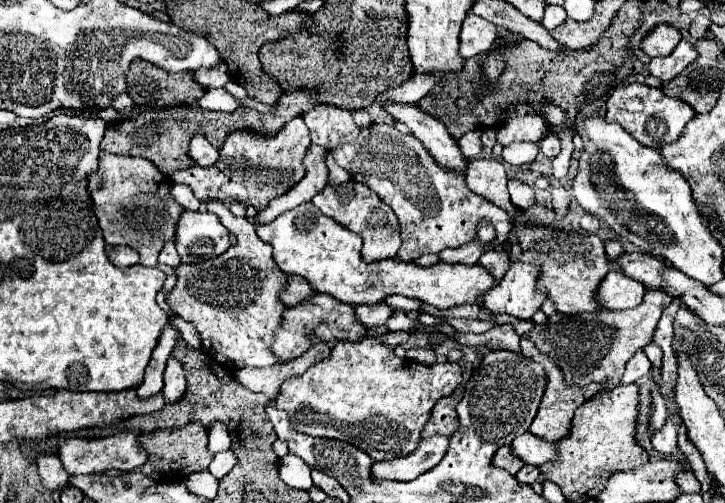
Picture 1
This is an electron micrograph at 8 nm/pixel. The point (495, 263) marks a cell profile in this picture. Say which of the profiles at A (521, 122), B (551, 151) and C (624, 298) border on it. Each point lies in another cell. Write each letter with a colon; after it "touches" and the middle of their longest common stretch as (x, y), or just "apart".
A: apart
B: apart
C: apart

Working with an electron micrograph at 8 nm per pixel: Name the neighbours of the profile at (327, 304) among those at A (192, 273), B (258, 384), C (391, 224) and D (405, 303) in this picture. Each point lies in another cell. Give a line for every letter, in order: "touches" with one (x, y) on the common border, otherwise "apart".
A: touches (274, 335)
B: touches (295, 357)
C: apart
D: apart

